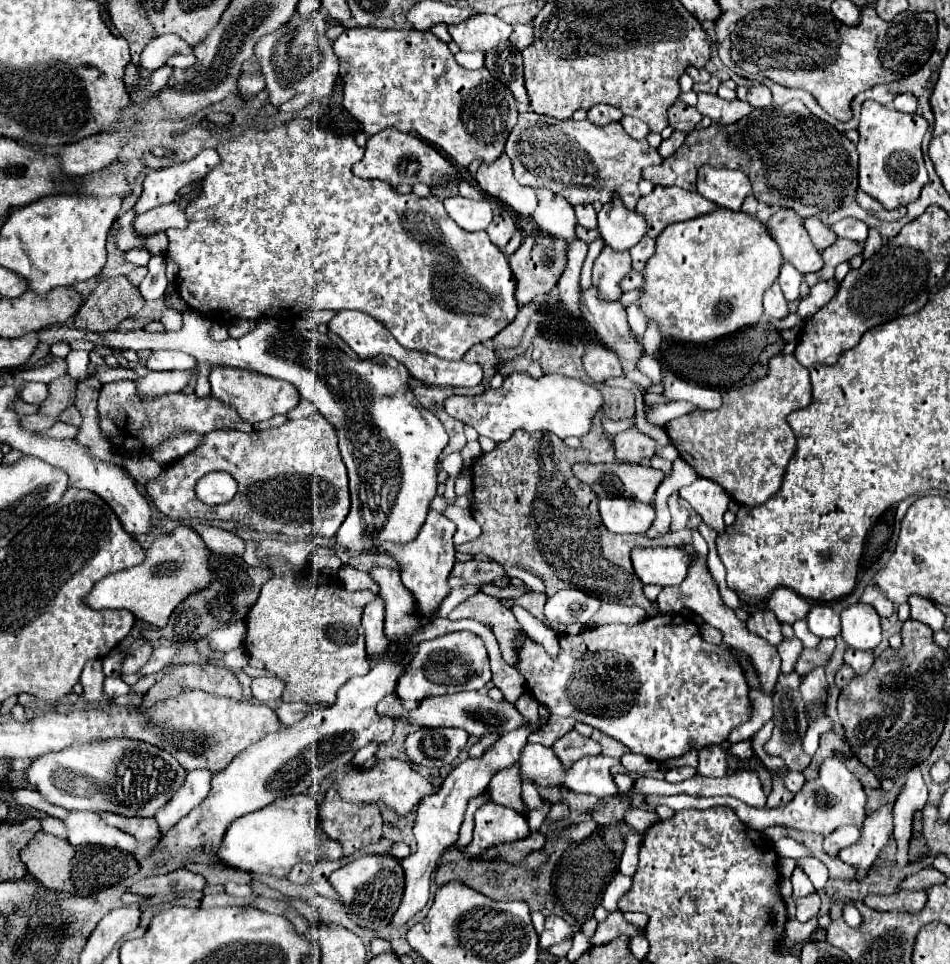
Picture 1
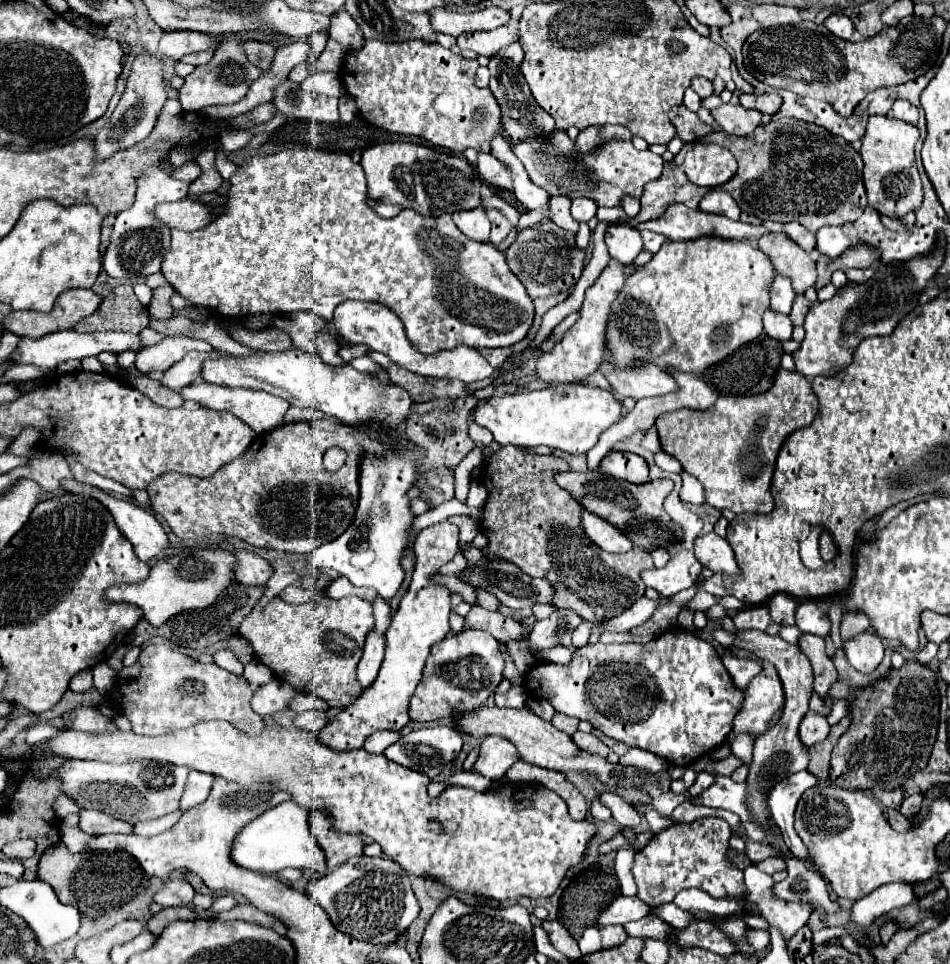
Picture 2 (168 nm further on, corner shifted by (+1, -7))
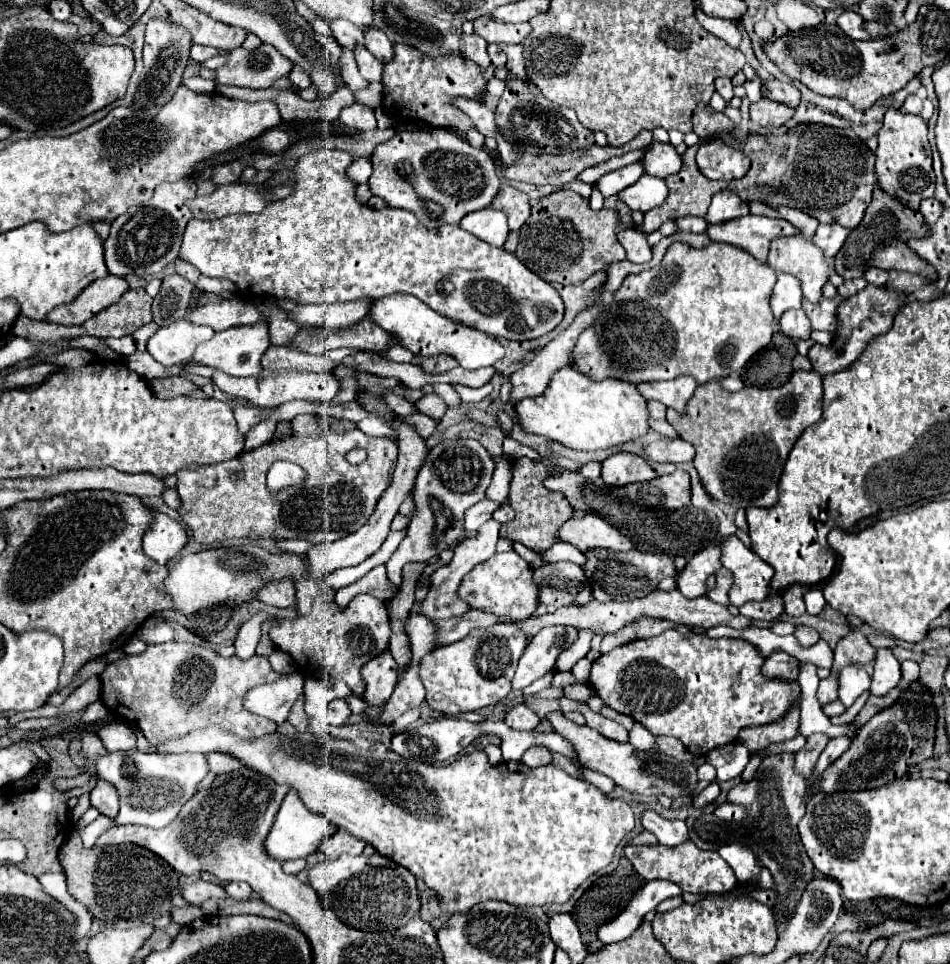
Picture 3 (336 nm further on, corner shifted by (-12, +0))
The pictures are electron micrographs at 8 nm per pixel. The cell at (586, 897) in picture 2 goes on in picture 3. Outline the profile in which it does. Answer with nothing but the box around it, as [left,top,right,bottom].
[571,857,645,943]

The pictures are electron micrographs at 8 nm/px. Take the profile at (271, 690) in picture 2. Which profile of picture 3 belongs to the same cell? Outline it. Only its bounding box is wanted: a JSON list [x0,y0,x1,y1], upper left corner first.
[243,673,303,725]

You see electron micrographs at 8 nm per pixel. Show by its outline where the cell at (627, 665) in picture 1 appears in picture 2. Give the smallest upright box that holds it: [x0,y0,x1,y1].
[526,628,744,766]

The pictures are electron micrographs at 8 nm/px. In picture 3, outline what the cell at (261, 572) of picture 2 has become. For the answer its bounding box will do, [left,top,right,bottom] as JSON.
[257,581,297,607]

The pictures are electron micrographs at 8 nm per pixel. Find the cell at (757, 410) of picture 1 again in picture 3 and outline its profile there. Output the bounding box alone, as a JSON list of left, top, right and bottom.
[667,371,823,507]

